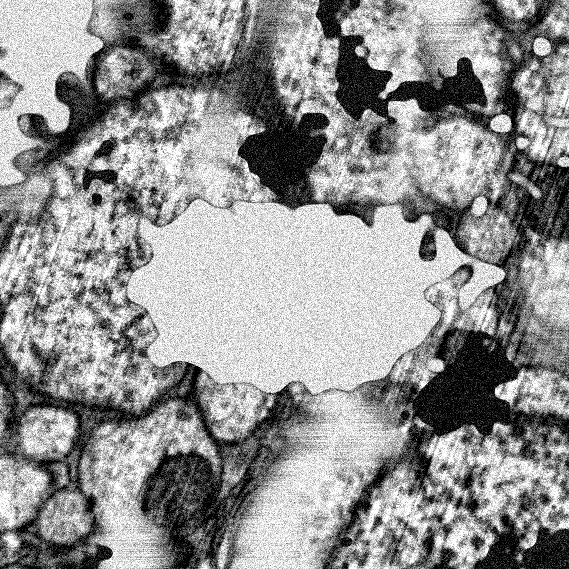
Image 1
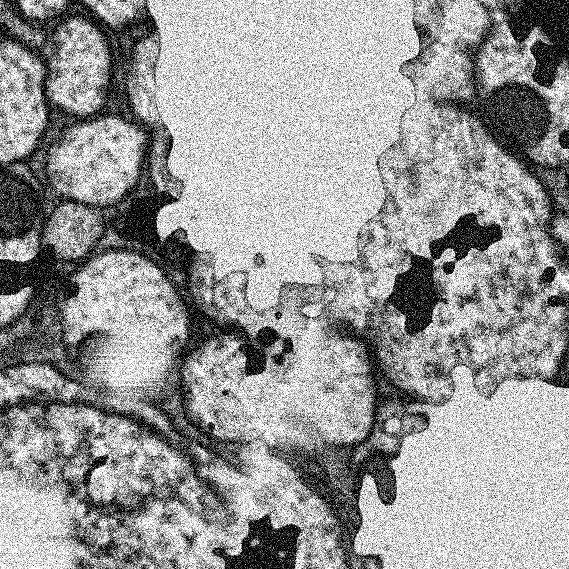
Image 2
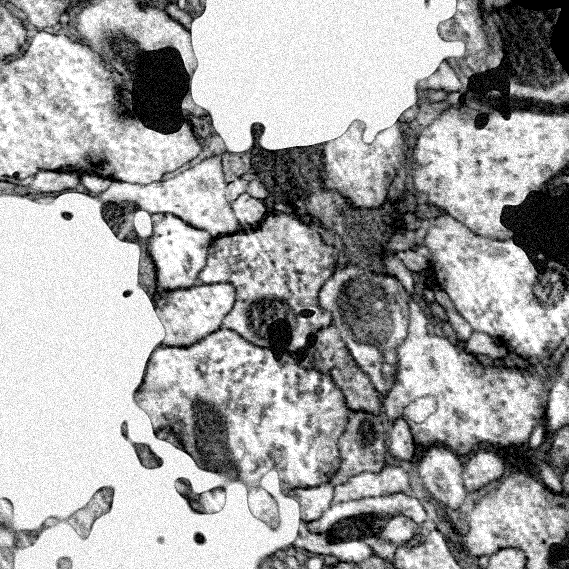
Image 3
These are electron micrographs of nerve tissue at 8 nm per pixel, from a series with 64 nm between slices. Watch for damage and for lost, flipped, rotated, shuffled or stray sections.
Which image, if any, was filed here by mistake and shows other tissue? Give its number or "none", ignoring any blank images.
3

